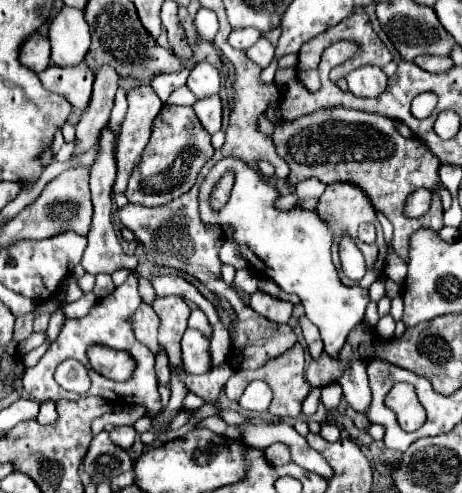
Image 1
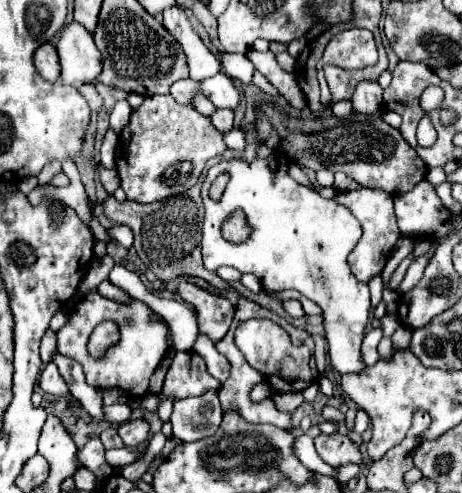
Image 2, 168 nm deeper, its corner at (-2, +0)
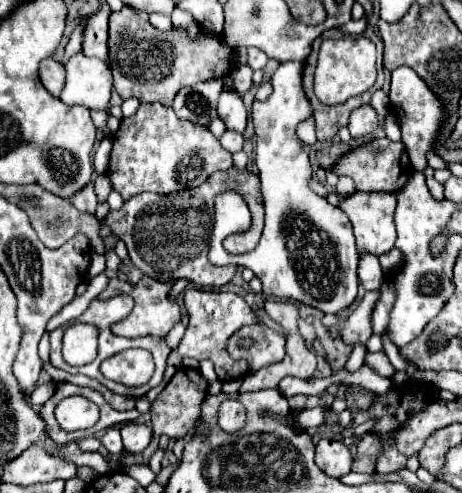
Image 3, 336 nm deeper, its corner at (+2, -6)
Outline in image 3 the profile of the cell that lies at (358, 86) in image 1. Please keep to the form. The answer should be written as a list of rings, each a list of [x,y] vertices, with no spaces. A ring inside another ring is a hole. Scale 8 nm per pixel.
[[[363,104],[351,112],[347,128],[353,138],[359,138],[359,136],[373,132],[377,126],[379,126],[379,116],[377,116],[375,108],[371,104]]]

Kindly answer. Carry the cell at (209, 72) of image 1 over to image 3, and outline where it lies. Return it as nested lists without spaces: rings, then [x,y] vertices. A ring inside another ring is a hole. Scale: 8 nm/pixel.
[[[223,88],[219,94],[219,102],[217,102],[217,114],[219,118],[225,122],[227,128],[243,132],[245,124],[247,124],[247,110],[241,102],[241,96],[231,90],[231,88]]]

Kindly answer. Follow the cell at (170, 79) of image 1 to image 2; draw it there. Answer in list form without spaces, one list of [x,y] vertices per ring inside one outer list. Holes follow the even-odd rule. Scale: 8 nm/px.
[[[185,78],[185,80],[177,80],[171,86],[171,96],[179,102],[179,104],[191,104],[193,96],[201,92],[201,82]]]

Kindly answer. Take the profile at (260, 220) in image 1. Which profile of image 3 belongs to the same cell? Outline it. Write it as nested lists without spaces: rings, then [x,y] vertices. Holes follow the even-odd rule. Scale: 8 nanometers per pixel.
[[[283,62],[271,78],[273,94],[251,110],[265,206],[265,228],[257,248],[239,256],[225,252],[221,242],[233,232],[247,230],[252,222],[245,200],[237,192],[225,190],[215,196],[215,224],[207,256],[211,266],[249,268],[261,280],[263,294],[269,298],[297,300],[325,314],[337,314],[357,298],[359,260],[347,214],[317,196],[307,184],[311,178],[311,164],[303,142],[295,134],[297,124],[311,116],[311,104],[301,88],[301,70],[301,62]]]

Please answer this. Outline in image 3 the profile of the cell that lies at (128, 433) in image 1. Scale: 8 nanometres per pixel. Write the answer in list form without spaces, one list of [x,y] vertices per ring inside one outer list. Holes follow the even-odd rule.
[[[125,424],[121,428],[121,438],[123,438],[123,450],[129,454],[139,454],[143,452],[149,442],[151,442],[151,428],[145,424]]]

